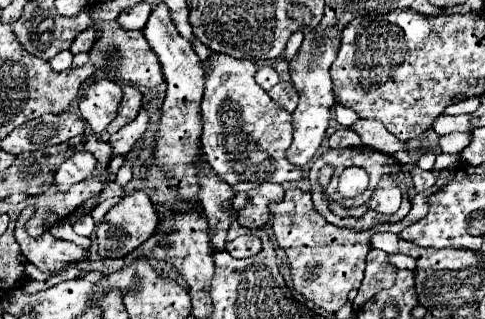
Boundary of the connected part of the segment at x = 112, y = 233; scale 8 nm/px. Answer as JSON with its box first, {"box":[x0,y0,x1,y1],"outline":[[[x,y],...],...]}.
{"box":[96,191,158,257],"outline":[[[136,191],[132,195],[126,195],[116,207],[112,207],[104,221],[96,227],[96,239],[98,239],[98,253],[102,257],[124,257],[130,251],[134,251],[136,247],[140,247],[150,235],[154,235],[158,225],[158,215],[156,209],[150,201],[150,197],[144,191]]]}

